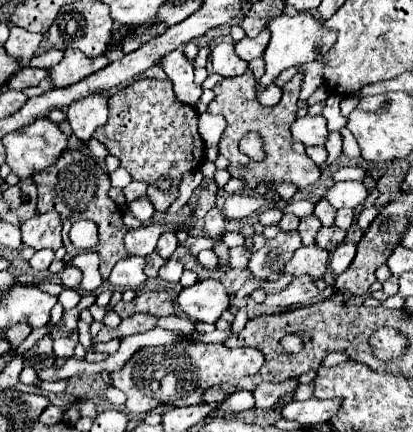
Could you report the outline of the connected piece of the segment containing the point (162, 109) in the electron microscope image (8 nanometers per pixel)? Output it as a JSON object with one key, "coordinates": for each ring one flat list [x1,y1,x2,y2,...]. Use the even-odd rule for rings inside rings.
{"coordinates":[[138,79,132,85,116,91,108,99,110,125,98,127,94,139,106,145,110,155,116,155,122,167,132,175,134,181,148,183,146,197,152,201,154,209,164,213,170,203,178,197,178,185,186,173,198,171,204,157,204,141,198,133,198,113,192,105,186,105,174,97,170,79],[160,117,168,117,164,123],[160,175,170,175,172,187,168,193,158,191,154,185]]}

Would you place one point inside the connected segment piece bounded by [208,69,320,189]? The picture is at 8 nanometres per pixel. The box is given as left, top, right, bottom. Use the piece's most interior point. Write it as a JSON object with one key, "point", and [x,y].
{"point":[286,160]}

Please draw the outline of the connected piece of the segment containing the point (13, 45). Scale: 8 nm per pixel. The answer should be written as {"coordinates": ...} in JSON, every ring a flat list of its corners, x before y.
{"coordinates":[[12,25,10,27,10,37,8,37,4,47,6,47,6,53,20,63,20,67,28,67,30,59,40,49,42,39,44,37,38,35,38,33,30,33,30,31,24,31,24,29]]}

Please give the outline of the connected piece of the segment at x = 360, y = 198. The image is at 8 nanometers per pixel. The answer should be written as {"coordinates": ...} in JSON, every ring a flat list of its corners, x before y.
{"coordinates":[[340,181,334,183,328,191,326,191,326,199,332,203,332,207,342,209,342,207,358,207,366,201,368,191,364,187,362,181]]}

